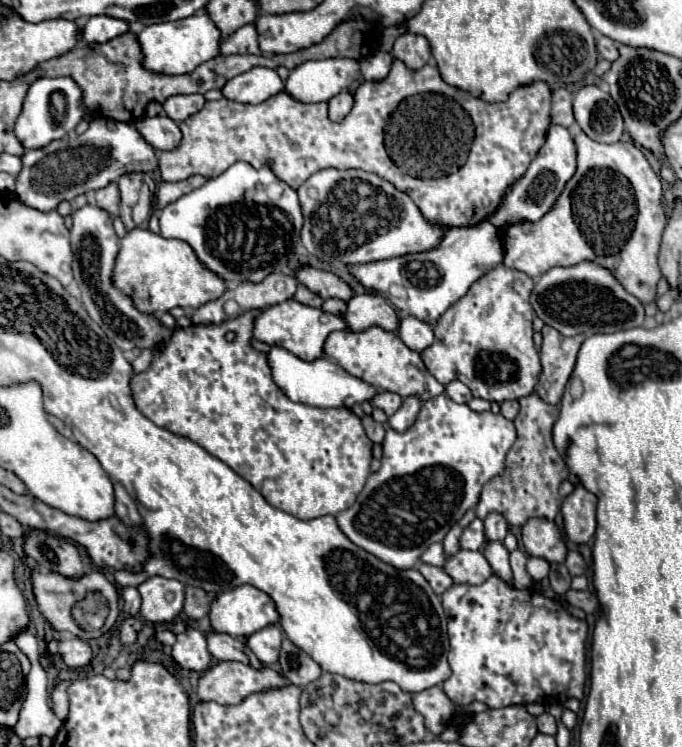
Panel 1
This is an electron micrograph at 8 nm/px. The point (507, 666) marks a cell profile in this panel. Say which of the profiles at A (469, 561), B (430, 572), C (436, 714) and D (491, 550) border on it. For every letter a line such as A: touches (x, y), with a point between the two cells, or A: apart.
A: touches (475, 584)
B: touches (446, 590)
C: touches (448, 696)
D: touches (503, 580)

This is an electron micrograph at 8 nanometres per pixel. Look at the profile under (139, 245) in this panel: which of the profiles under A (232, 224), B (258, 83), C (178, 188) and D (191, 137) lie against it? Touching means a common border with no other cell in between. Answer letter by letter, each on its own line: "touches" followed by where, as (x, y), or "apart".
A: touches (196, 256)
B: apart
C: apart
D: apart

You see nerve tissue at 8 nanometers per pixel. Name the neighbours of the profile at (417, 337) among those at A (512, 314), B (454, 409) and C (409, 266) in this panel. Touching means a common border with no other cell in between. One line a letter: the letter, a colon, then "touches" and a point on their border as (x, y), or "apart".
A: touches (433, 339)
B: apart
C: touches (418, 318)

